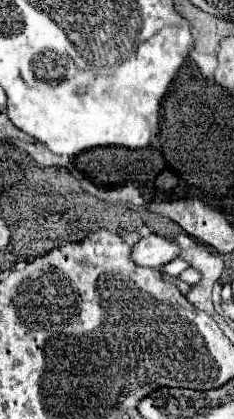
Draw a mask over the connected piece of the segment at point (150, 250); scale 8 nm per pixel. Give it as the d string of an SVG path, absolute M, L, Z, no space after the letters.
M150 234L142 238L134 248L132 248L132 258L140 266L150 266L150 268L162 268L170 260L180 256L180 246L174 240L168 240L158 234Z

